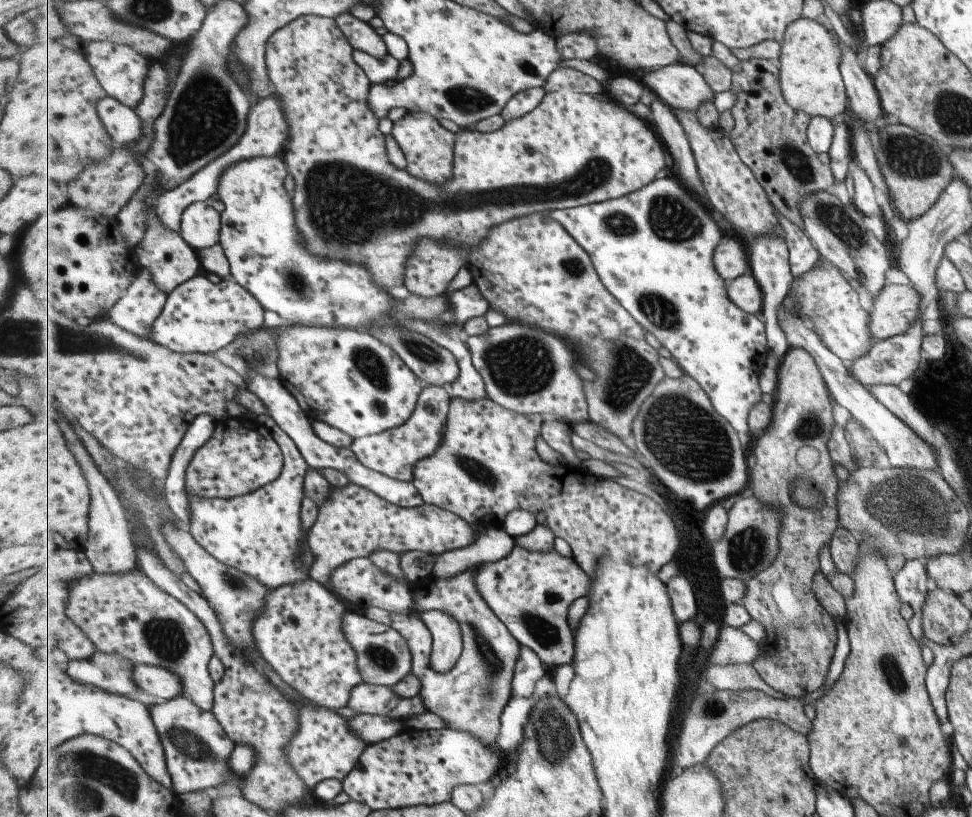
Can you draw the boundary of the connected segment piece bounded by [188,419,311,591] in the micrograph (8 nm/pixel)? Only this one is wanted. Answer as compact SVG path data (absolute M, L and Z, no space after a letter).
M265 422L284 451L284 470L276 481L255 492L231 499L201 498L188 494L191 504L191 526L193 538L227 566L233 566L274 591L285 584L307 582L311 577L309 568L299 560L303 550L303 520L301 502L305 498L304 482L310 466L301 454L293 438L277 422Z

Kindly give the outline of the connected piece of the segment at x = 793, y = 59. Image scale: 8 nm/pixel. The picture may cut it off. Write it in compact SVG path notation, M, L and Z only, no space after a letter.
M801 17L788 26L778 63L783 96L795 110L805 111L807 117L824 116L827 119L843 114L845 92L840 74L841 46L837 36L827 30L820 19Z

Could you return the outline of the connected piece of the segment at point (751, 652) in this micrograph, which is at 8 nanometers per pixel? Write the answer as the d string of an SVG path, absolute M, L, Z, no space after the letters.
M724 624L709 665L752 665L761 654L760 645L741 628Z

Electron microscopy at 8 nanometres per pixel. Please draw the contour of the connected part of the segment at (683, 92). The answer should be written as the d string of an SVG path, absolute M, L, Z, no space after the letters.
M681 62L641 73L645 86L675 110L699 112L705 102L715 102L717 92L694 64Z

